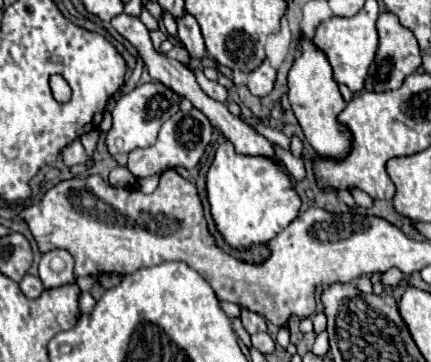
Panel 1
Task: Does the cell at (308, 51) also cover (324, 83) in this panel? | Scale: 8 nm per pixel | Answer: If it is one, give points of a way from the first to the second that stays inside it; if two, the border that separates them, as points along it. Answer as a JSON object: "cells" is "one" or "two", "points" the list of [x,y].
{"cells":"one","points":[[320,66]]}

